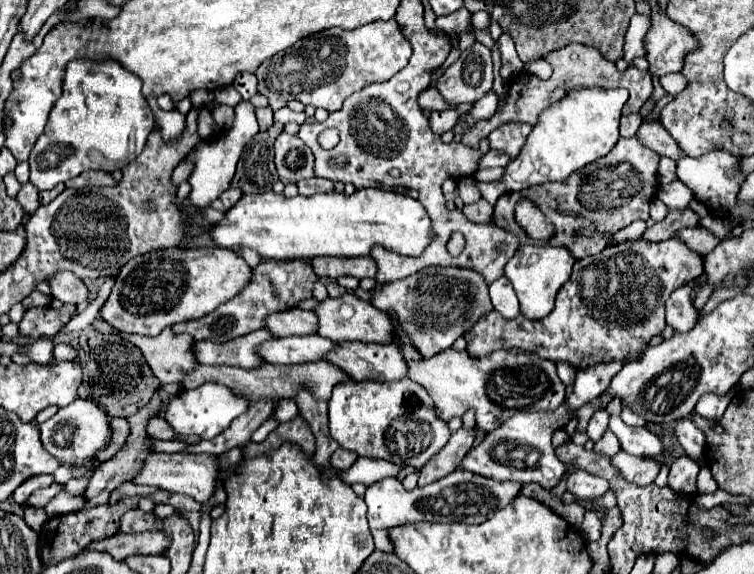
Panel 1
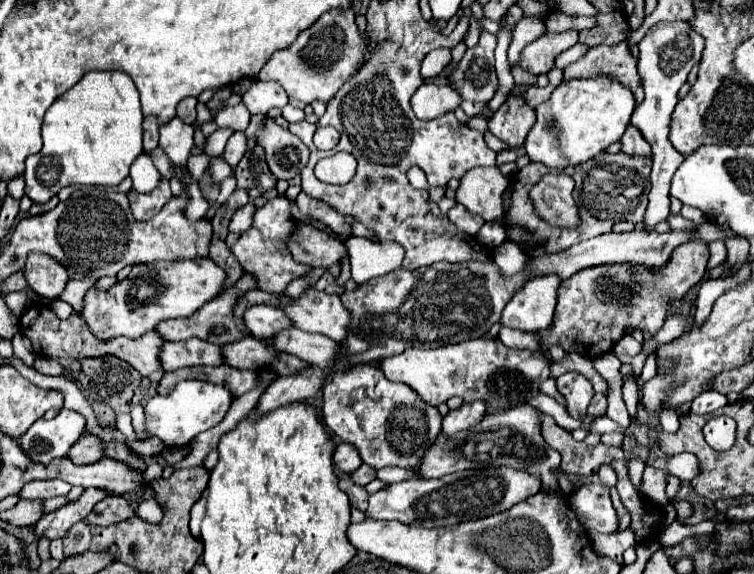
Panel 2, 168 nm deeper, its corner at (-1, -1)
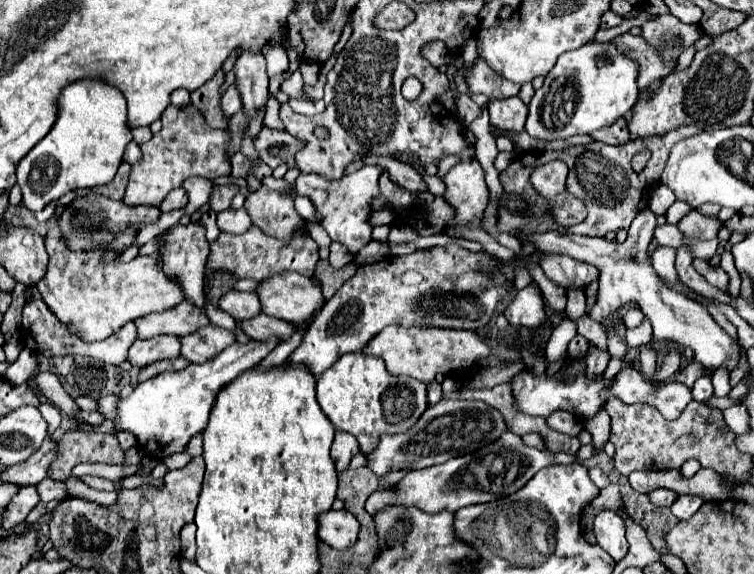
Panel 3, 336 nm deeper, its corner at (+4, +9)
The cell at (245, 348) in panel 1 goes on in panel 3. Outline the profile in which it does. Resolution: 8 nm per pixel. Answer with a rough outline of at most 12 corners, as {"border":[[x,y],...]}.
{"border":[[173,335],[137,339],[127,361],[145,367],[159,359],[179,357]]}

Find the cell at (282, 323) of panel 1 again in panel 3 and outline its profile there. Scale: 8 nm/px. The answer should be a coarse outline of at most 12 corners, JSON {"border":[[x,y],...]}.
{"border":[[227,291],[219,309],[233,319],[249,319],[261,311],[255,293]]}

